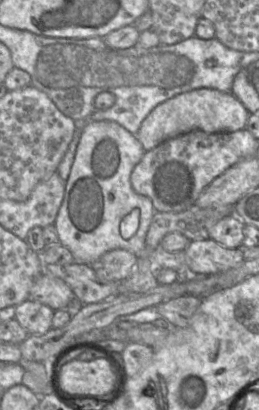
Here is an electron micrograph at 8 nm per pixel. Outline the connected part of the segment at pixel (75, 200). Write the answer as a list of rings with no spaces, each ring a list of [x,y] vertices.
[[[87,120],[69,177],[66,180],[63,201],[54,223],[59,242],[71,251],[74,263],[91,265],[108,251],[124,249],[135,254],[137,258],[146,258],[152,264],[177,271],[180,278],[188,276],[185,251],[168,252],[160,247],[149,251],[146,247],[146,234],[155,214],[155,208],[149,197],[140,195],[133,189],[130,180],[134,167],[141,161],[145,152],[136,134],[131,133],[119,123],[111,120]]]

